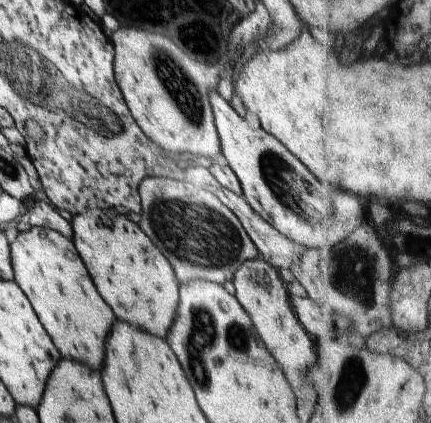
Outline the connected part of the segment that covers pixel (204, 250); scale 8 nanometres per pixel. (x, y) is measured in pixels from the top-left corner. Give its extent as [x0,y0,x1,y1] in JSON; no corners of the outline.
[138,176,259,285]

